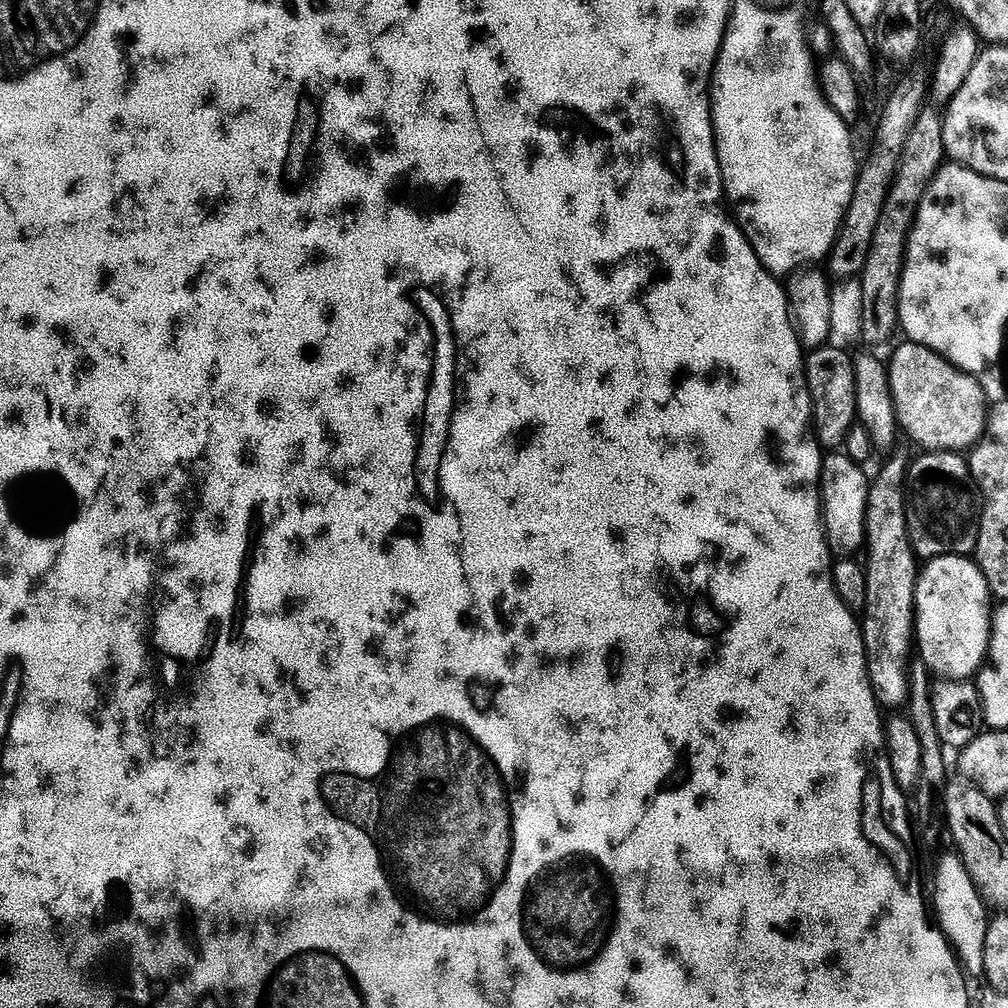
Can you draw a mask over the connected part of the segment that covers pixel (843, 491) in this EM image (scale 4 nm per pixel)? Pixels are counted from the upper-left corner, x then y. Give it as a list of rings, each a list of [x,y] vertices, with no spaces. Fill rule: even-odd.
[[[828,454],[822,460],[822,511],[824,513],[824,535],[828,549],[836,558],[856,558],[865,551],[868,539],[868,490],[869,477],[864,477],[864,468],[847,454]]]

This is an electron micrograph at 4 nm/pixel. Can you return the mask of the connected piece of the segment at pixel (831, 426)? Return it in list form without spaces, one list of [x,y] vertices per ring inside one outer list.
[[[825,346],[806,356],[808,383],[814,386],[814,435],[824,450],[845,447],[848,435],[858,424],[856,411],[856,374],[853,358],[847,351]]]

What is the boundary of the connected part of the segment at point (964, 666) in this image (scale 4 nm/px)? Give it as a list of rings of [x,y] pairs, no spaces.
[[[940,556],[936,560],[929,560],[923,565],[916,582],[916,639],[918,656],[924,659],[924,664],[932,672],[937,672],[937,677],[945,680],[959,680],[968,682],[973,679],[985,667],[986,657],[990,652],[992,643],[992,618],[994,615],[994,600],[990,595],[988,579],[980,571],[979,563],[973,562],[967,556]]]

